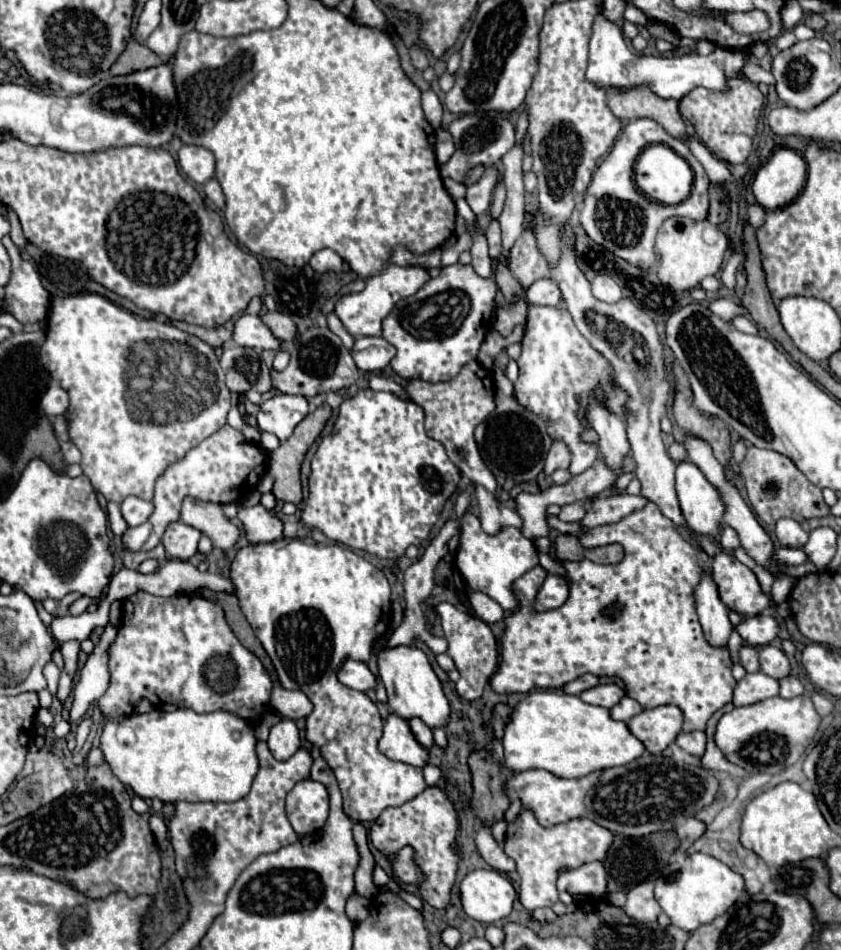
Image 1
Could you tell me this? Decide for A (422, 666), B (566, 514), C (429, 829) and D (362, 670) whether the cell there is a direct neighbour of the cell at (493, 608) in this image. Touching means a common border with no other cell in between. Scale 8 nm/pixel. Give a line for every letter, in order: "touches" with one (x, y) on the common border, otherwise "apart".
A: apart
B: apart
C: apart
D: apart

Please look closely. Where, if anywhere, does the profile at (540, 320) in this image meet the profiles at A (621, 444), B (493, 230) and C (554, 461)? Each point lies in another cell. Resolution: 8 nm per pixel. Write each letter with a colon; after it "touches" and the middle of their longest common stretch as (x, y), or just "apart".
A: touches (604, 408)
B: apart
C: touches (566, 448)

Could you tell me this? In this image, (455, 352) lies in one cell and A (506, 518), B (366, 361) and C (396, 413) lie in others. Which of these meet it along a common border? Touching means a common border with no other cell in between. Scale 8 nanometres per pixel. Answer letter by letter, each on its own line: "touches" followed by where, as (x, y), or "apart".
A: touches (440, 381)
B: touches (394, 348)
C: apart

